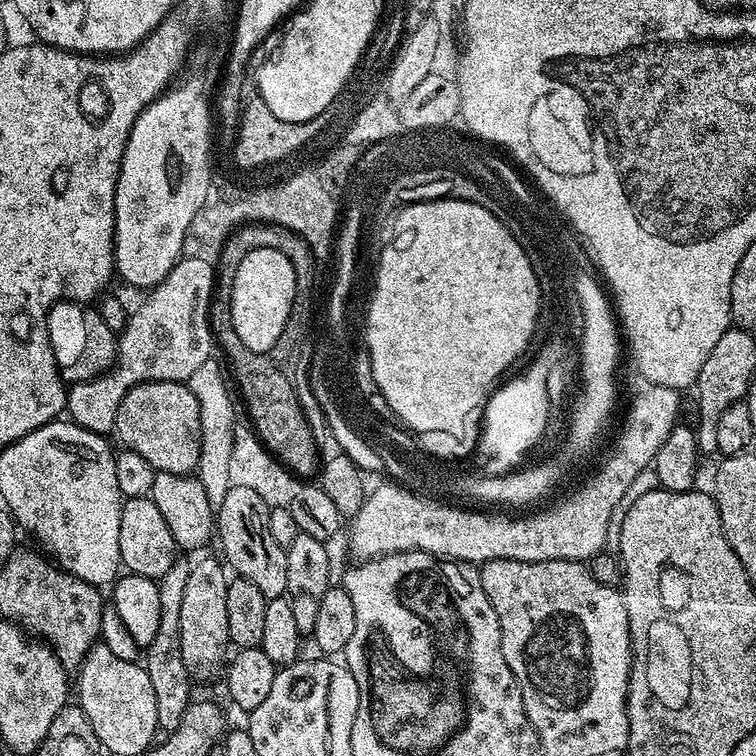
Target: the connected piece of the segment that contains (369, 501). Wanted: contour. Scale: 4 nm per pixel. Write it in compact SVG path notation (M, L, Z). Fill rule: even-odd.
M655 386L645 389L633 398L624 416L624 425L616 436L616 445L604 465L581 488L574 489L557 504L533 516L495 516L492 510L467 512L464 508L451 508L448 502L417 495L412 490L407 492L396 482L384 482L388 484L380 484L365 495L362 510L351 517L352 532L347 533L351 555L363 562L395 552L428 552L445 560L477 566L491 560L588 562L605 551L610 518L617 515L624 504L624 495L634 478L649 471L658 446L662 446L672 427L681 419L681 393L677 389Z

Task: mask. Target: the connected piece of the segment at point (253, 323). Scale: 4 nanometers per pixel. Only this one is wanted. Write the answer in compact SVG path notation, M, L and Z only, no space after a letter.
M268 248L251 249L242 266L234 274L234 290L231 291L230 314L232 330L242 338L252 352L271 353L279 342L294 304L297 279L294 268L286 254Z

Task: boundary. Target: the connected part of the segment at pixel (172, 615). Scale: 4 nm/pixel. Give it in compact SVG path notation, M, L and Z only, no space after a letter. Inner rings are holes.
M178 562L166 570L159 580L159 598L162 602L162 619L158 622L158 635L146 650L142 663L146 674L150 674L150 683L154 685L154 706L158 710L158 729L165 733L172 732L182 722L188 705L193 699L193 681L189 679L186 665L182 662L182 651L179 645L179 611L182 607L182 594L185 593L189 565Z

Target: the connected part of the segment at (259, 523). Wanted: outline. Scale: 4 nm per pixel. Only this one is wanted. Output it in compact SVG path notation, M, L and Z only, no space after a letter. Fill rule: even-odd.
M244 486L230 487L222 506L215 509L214 528L218 540L220 536L220 548L224 551L227 567L236 571L233 573L239 579L254 582L270 601L286 593L286 551L274 540L268 515L268 505L254 490Z

